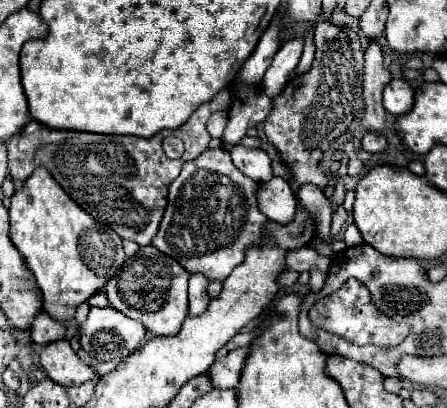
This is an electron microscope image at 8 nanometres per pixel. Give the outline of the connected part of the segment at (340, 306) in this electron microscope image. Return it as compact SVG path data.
M357 280L345 282L345 286L333 292L333 296L317 302L313 310L309 312L309 318L313 318L315 326L321 326L323 330L329 330L333 334L339 334L341 338L347 338L349 342L355 342L355 344L375 344L383 348L393 348L401 344L409 334L409 326L393 322L389 316L373 308L369 290L365 290L365 286L361 286L361 282Z

